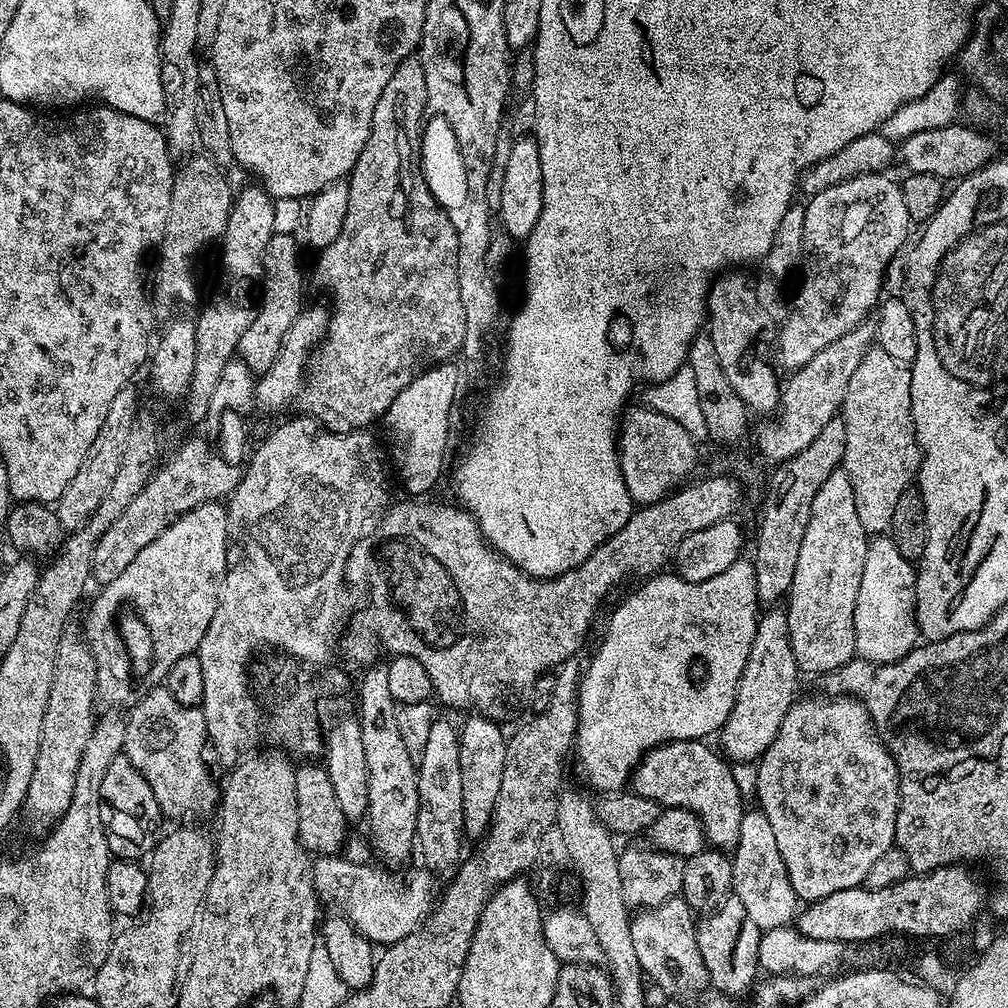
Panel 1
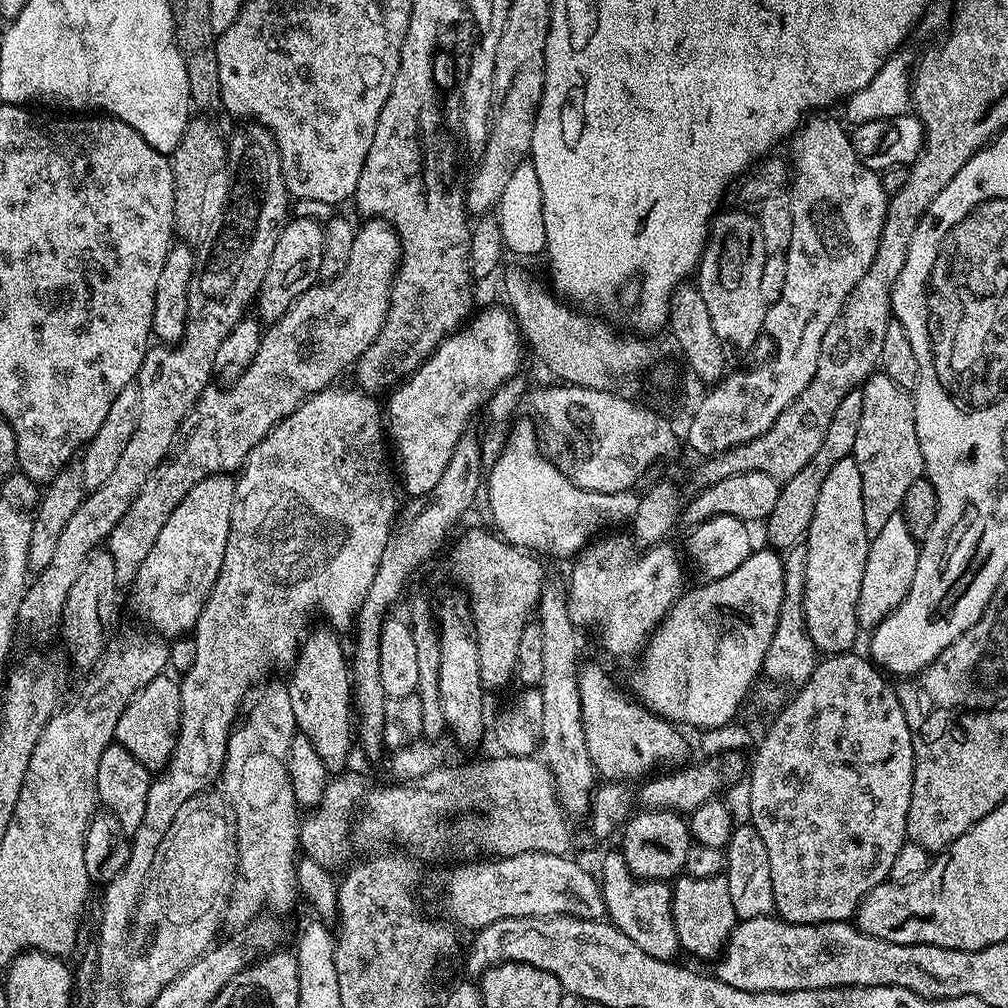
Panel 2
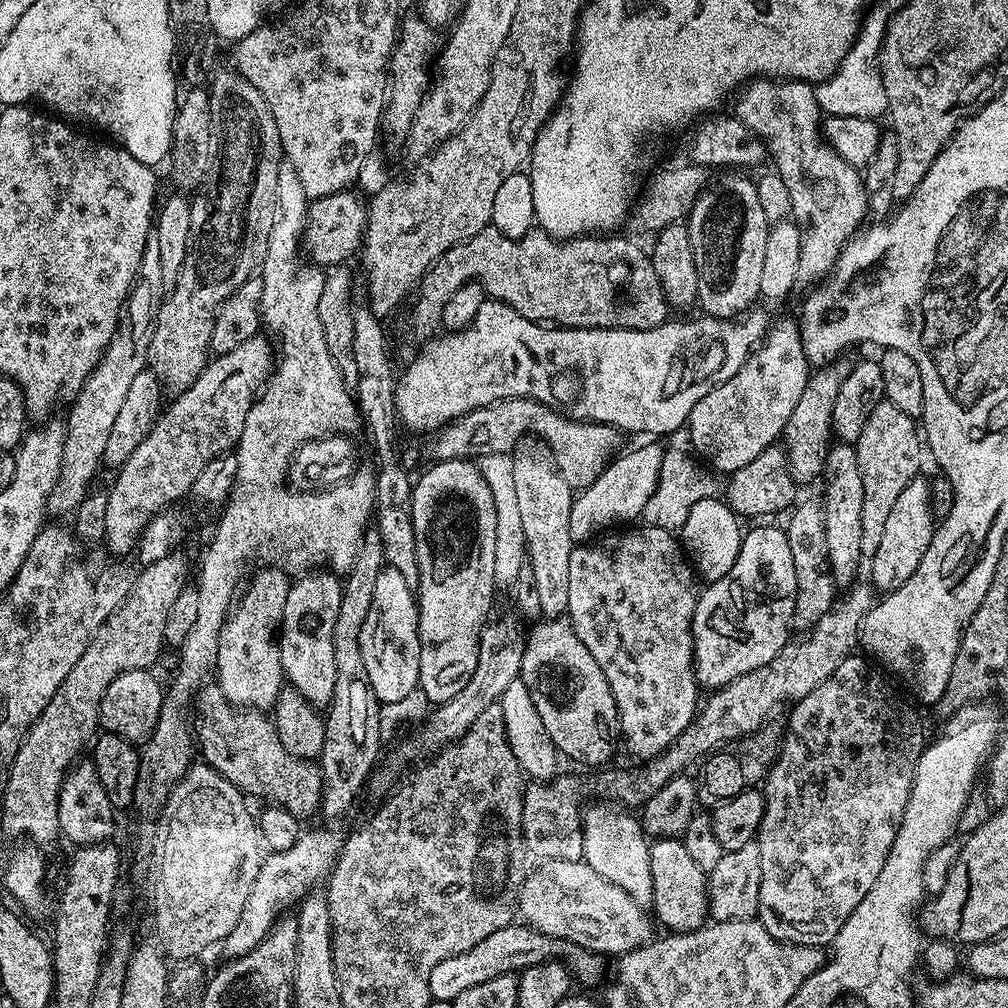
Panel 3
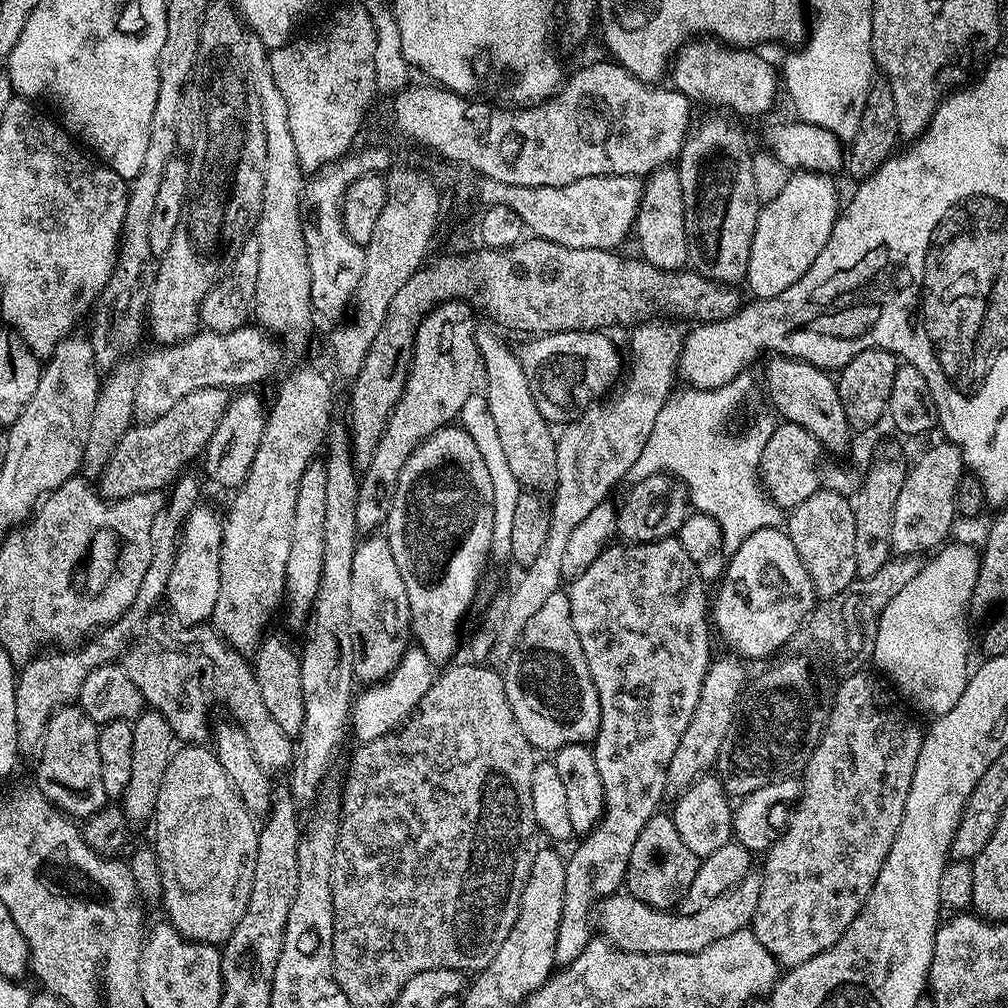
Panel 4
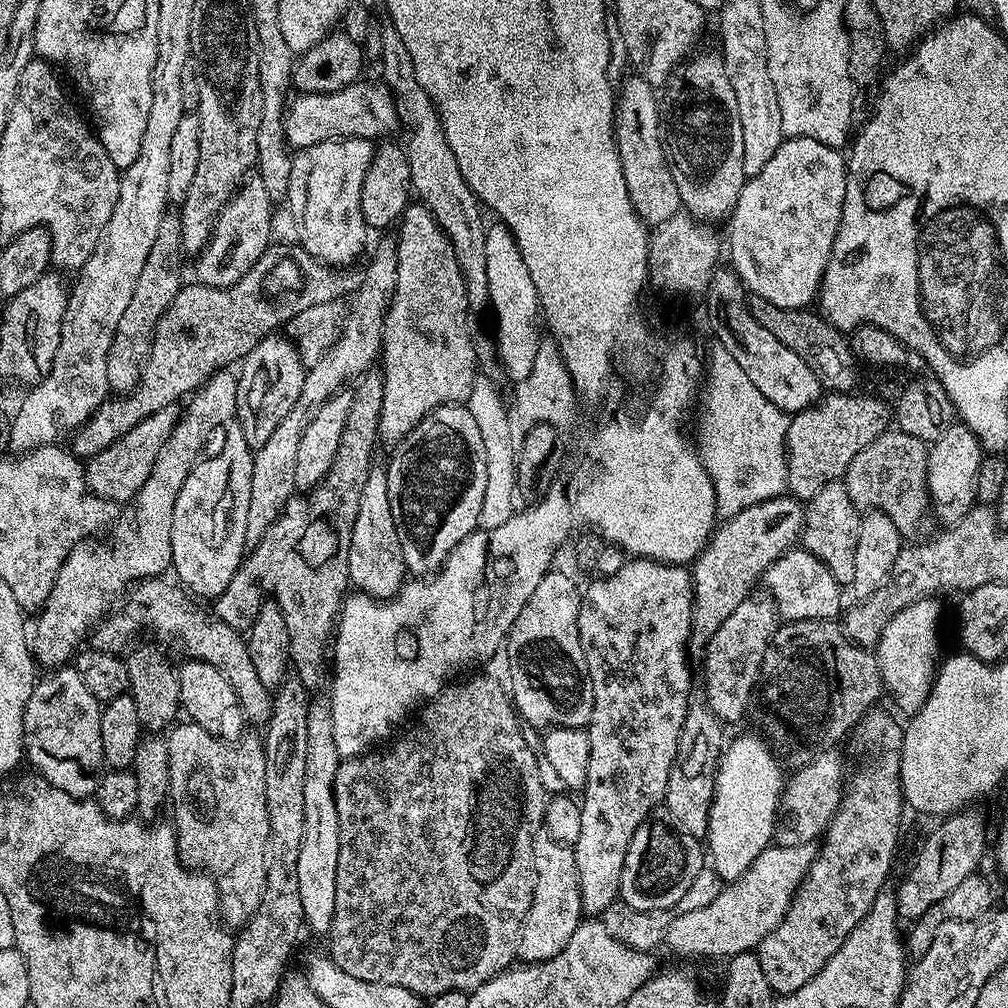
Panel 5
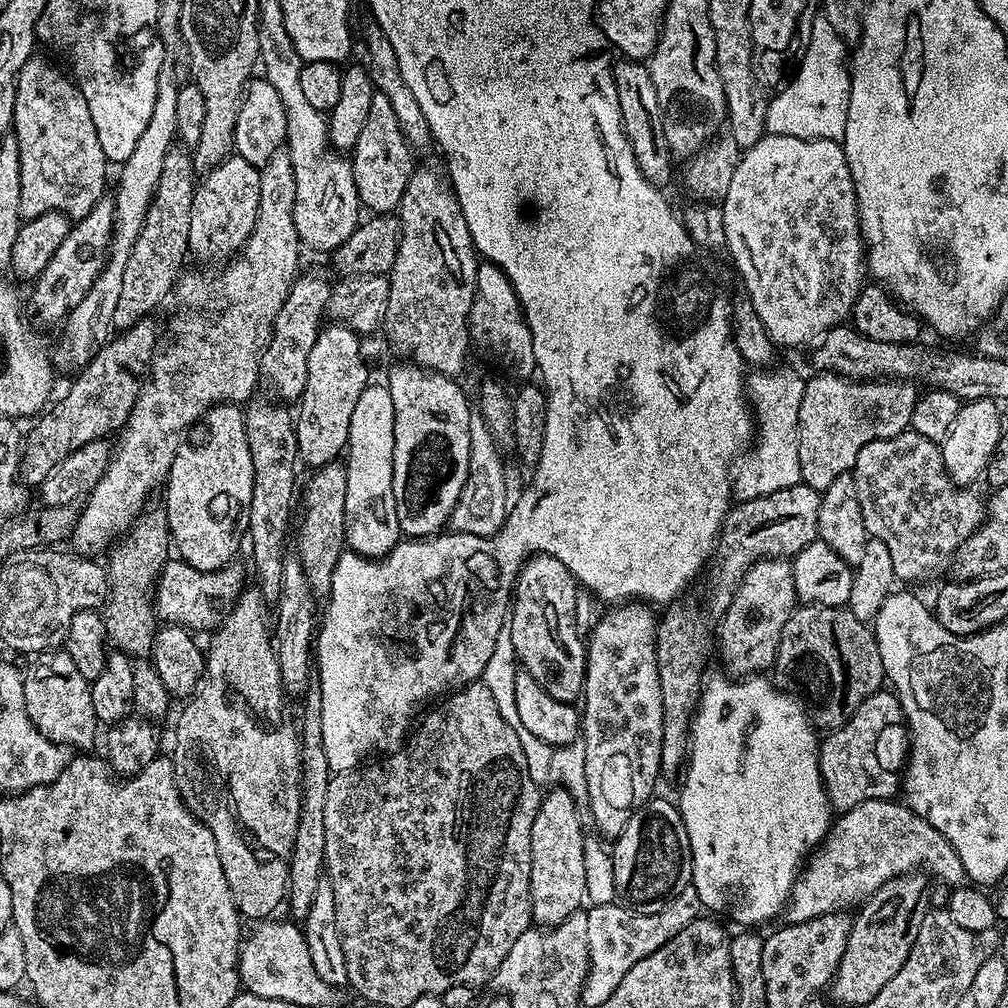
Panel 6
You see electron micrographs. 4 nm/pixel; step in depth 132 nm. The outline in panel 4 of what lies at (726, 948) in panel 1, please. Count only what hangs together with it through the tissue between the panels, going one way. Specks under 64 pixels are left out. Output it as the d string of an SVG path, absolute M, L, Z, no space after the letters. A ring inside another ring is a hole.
M671 815L651 816L646 826L642 826L642 834L638 834L634 850L630 850L627 891L651 908L675 909L686 890L690 890L690 882L694 882L697 863L697 856L686 846L686 842L682 842L678 830L674 830Z

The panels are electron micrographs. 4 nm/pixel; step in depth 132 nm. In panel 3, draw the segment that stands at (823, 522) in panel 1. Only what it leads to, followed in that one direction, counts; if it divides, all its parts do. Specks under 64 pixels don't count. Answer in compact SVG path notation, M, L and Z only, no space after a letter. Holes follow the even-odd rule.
M836 442L828 449L828 457L824 463L823 484L822 503L826 518L828 566L836 584L848 586L857 579L856 571L862 563L862 494L864 491L862 490L862 470L858 470L858 454L853 445Z

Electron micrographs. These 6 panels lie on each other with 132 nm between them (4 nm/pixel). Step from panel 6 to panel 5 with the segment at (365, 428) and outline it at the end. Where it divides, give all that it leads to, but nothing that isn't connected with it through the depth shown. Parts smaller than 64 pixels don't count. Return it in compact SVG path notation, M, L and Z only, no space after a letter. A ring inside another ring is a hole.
M380 466L373 467L366 478L362 502L358 506L358 518L354 518L354 534L350 538L348 579L353 589L376 600L388 600L395 596L406 580L402 546L398 542L394 514L390 514L388 474Z

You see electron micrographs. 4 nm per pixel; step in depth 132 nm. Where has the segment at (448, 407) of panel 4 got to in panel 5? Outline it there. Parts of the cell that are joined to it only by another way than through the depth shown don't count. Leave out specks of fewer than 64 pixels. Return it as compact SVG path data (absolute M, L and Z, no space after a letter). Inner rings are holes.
M419 202L409 203L398 221L400 233L394 236L398 258L394 294L384 316L384 342L382 345L382 414L378 440L381 445L395 446L426 418L434 409L444 404L464 404L470 398L471 387L478 375L476 351L472 345L473 333L468 333L468 295L464 275L456 261L454 250L430 210Z

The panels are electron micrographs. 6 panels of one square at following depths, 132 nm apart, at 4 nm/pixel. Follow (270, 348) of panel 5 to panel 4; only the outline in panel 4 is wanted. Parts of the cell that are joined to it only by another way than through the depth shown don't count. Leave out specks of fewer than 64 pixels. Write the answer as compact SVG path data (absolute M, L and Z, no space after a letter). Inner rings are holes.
M240 390L237 391L235 395L231 397L231 399L229 399L228 409L225 410L224 413L222 414L222 422L218 422L218 426L216 427L216 429L214 429L214 434L210 434L210 442L207 444L207 446L204 447L202 465L204 464L205 474L208 475L209 478L212 479L214 483L221 484L222 487L229 488L229 490L235 490L239 488L240 485L243 484L244 479L248 477L248 475L250 474L250 466L254 462L254 454L258 454L258 442L262 438L262 430L264 429L264 422L266 419L266 412L265 412L266 404L263 404L263 402L260 401L259 398L256 397L255 394L252 392L255 391Z

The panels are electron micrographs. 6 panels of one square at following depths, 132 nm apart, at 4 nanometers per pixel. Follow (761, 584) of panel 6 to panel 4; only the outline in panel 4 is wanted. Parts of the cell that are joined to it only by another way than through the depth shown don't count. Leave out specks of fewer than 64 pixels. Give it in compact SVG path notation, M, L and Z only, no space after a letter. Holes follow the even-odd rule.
M717 655L706 670L706 678L702 682L702 690L698 698L698 706L694 706L694 718L686 726L686 734L682 734L682 742L678 742L678 750L674 750L674 758L670 758L668 767L668 788L683 790L700 779L713 767L720 753L720 747L737 719L738 701L745 687L745 665L735 655Z

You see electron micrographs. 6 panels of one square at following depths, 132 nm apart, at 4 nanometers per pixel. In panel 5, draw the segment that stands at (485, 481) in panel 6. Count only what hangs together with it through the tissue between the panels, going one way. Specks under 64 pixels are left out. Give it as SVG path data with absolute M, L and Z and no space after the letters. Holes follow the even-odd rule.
M478 374L471 387L466 406L473 415L486 445L486 493L482 502L480 525L485 530L505 527L512 517L516 501L516 459L517 447L511 441L508 411L505 399L495 384L484 374Z

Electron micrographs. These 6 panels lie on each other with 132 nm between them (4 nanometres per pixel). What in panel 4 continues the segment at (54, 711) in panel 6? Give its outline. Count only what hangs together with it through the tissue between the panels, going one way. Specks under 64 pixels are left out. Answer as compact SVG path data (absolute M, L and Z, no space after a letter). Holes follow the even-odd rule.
M65 706L57 708L44 731L44 743L38 749L40 761L36 764L36 777L34 783L42 790L45 798L59 808L67 816L73 818L87 818L93 816L104 805L109 803L109 796L102 786L102 761L98 759L98 734L99 727L90 719L79 706Z

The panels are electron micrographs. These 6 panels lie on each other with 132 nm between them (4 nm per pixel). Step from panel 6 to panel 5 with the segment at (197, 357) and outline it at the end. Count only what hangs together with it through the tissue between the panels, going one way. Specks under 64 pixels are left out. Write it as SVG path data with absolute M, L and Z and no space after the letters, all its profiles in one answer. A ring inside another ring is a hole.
M231 371L212 373L187 401L188 409L177 419L170 438L162 446L150 478L146 478L142 490L131 501L132 521L112 541L100 540L104 538L80 541L70 550L66 562L62 562L44 607L39 609L36 633L30 636L37 665L48 670L67 665L77 655L79 644L83 640L85 643L93 629L108 616L116 595L125 591L124 584L163 577L171 569L170 525L174 522L178 490L182 490L182 482L186 482L190 470L205 455L204 447L212 431L219 424L227 425L236 415L238 386L236 376L228 372Z

